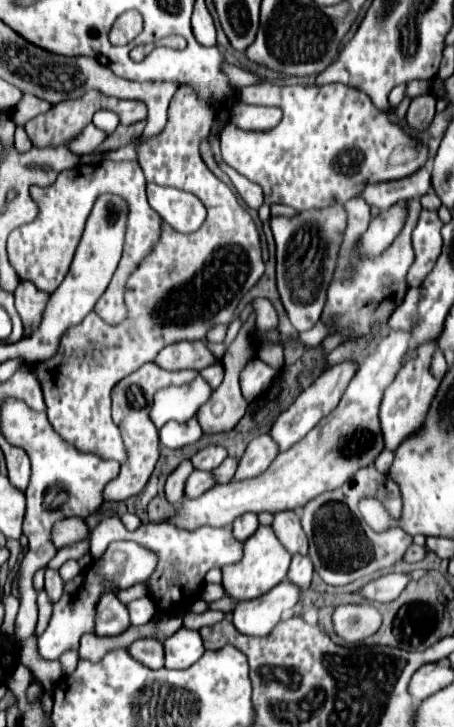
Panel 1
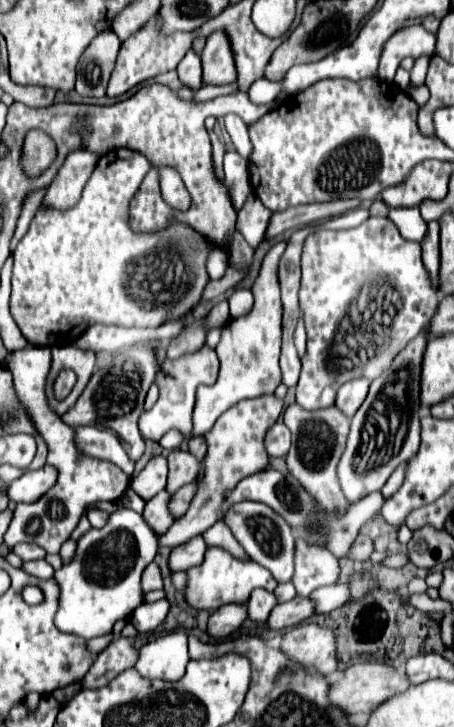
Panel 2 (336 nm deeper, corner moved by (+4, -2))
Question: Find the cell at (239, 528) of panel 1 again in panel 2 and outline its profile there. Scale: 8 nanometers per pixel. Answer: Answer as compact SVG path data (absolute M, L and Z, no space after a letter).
M196 536L196 538L188 540L186 544L172 548L172 552L170 552L170 568L172 568L172 572L180 572L180 570L200 566L202 560L204 560L206 548L208 546L206 546L202 536Z

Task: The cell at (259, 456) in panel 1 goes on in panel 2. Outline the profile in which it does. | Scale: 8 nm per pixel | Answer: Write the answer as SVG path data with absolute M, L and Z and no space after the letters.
M276 422L264 438L264 446L270 458L278 458L278 456L286 456L290 450L290 430L286 428L284 422Z

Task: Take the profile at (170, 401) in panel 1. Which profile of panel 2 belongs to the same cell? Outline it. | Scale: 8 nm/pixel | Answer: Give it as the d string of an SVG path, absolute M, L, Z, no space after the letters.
M202 346L198 352L194 354L186 354L180 356L176 360L164 360L162 362L162 370L160 370L160 378L158 378L158 386L160 386L160 398L158 402L152 406L152 410L144 412L140 416L140 432L146 440L160 440L170 428L178 428L184 434L190 434L192 430L192 410L194 410L194 396L196 396L196 388L200 384L214 384L216 376L218 376L220 363L216 358L216 352L208 346Z

